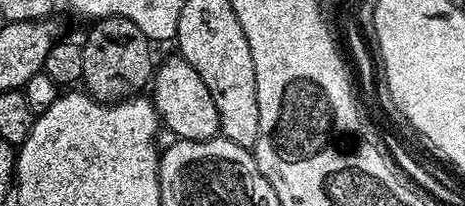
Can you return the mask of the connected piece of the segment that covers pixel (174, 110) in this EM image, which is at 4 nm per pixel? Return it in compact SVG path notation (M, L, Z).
M181 56L167 58L158 63L153 74L153 101L159 114L159 121L175 133L179 140L209 140L219 134L219 117L217 104L213 104L213 96L209 96L209 88L205 88L205 80L197 76L197 68L189 64Z

